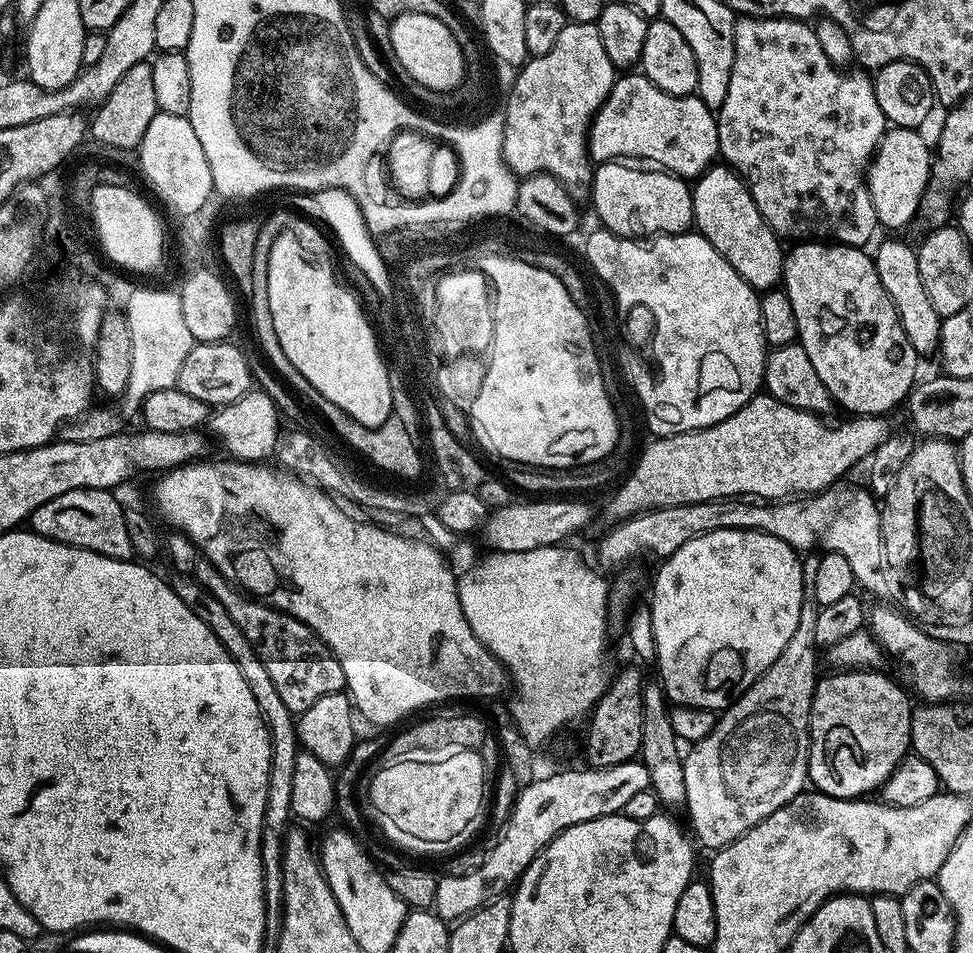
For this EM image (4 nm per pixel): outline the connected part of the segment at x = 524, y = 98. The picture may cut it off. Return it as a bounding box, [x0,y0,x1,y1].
[502,23,618,202]

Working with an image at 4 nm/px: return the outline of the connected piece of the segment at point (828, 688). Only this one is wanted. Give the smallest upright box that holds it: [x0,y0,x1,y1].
[808,670,913,800]

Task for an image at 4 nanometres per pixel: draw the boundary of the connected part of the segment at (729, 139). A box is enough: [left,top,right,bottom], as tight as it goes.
[716,16,886,248]

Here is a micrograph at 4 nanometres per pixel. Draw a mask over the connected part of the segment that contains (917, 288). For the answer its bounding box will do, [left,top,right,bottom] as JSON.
[874,240,942,358]

